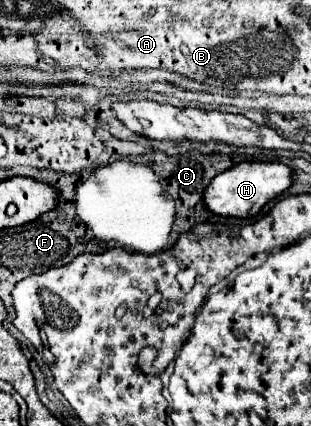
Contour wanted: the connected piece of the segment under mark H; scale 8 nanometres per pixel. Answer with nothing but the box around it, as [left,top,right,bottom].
[203,162,293,218]

